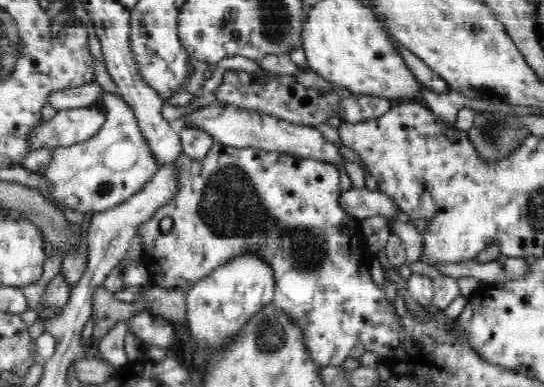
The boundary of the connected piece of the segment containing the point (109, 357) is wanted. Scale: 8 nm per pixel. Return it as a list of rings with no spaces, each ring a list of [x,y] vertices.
[[[126,321],[118,322],[114,328],[111,328],[108,334],[101,339],[96,359],[106,361],[107,364],[110,364],[115,369],[127,365],[128,361],[124,339],[129,332],[130,327],[128,327]]]

